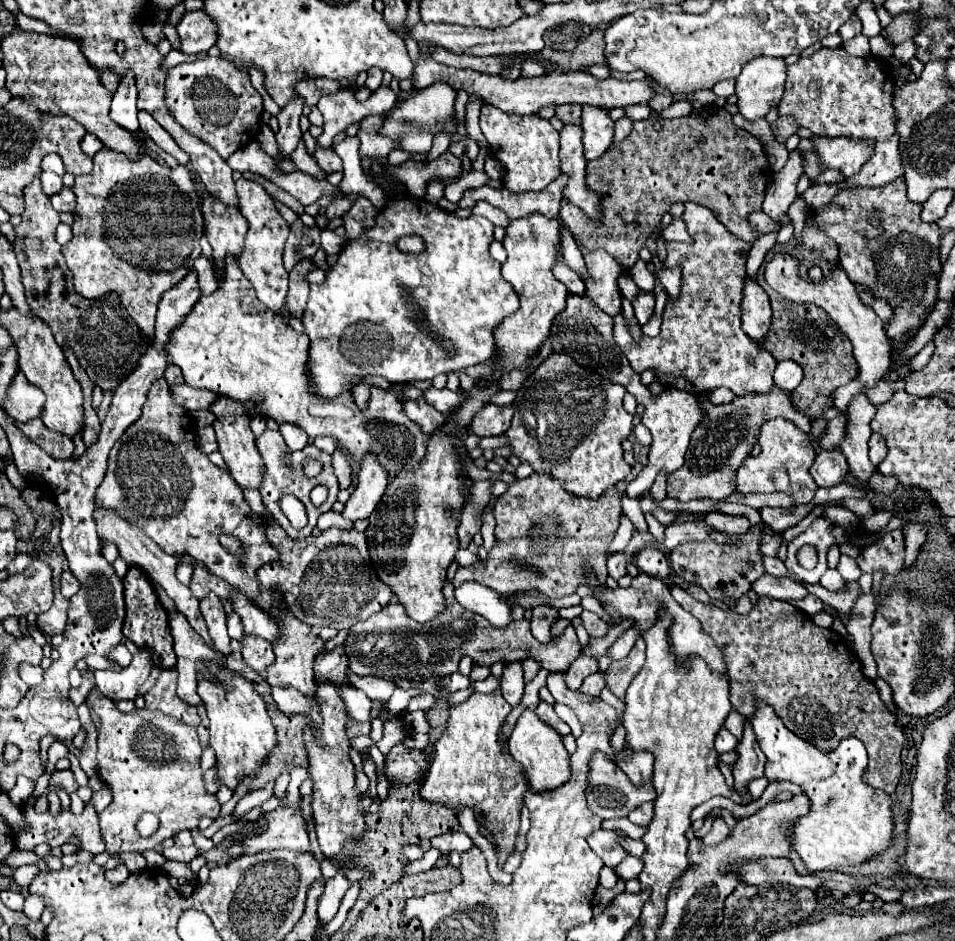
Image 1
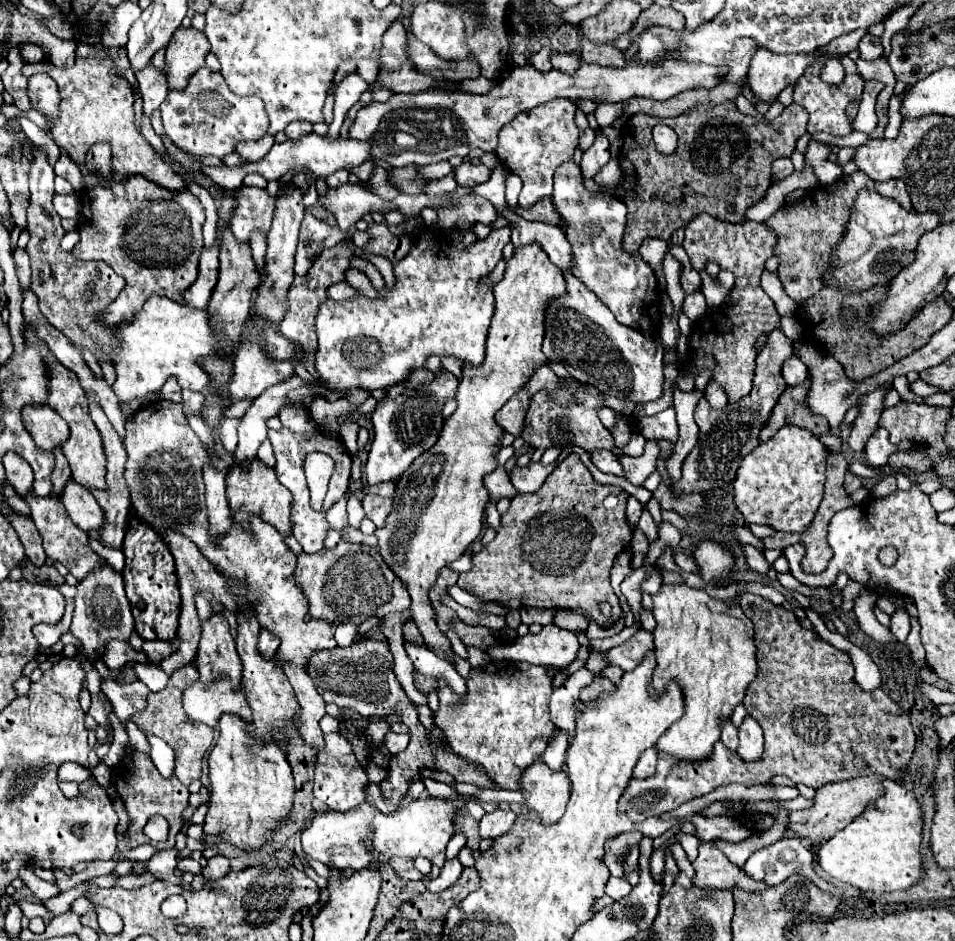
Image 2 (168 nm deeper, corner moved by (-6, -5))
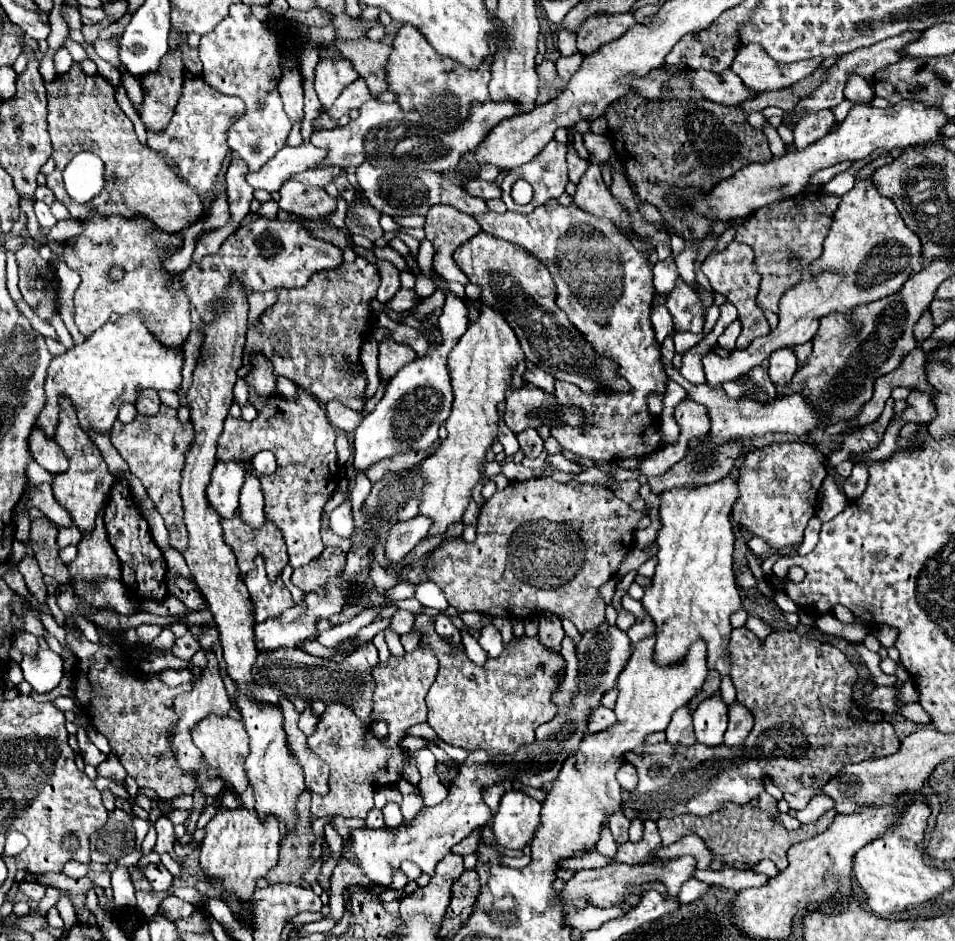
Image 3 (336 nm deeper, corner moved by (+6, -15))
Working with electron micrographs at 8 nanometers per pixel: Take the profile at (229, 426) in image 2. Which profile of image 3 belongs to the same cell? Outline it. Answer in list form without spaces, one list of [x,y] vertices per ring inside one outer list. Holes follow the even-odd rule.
[[[298,390],[296,400],[286,400],[282,396],[260,400],[254,392],[250,392],[250,402],[256,406],[258,418],[244,422],[228,416],[224,422],[224,432],[218,440],[216,458],[248,460],[254,458],[260,450],[272,450],[276,454],[276,472],[260,476],[266,498],[266,514],[284,534],[292,568],[300,568],[320,556],[324,550],[320,538],[320,512],[338,486],[338,464],[334,464],[336,430],[328,422],[320,404],[304,390]]]

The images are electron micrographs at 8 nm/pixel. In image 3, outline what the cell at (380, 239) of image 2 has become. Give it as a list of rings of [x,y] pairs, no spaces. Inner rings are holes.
[[[378,260],[376,268],[378,268],[378,274],[380,274],[378,300],[384,304],[400,290],[400,270],[392,262],[386,262],[386,260]]]

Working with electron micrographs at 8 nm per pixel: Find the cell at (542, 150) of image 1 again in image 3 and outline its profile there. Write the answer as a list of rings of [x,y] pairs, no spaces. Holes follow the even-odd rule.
[[[550,140],[550,142],[544,146],[544,150],[542,150],[540,154],[536,154],[530,162],[526,162],[526,164],[522,164],[522,166],[518,166],[518,168],[510,168],[510,170],[508,170],[508,174],[506,174],[504,182],[502,182],[502,200],[506,202],[506,206],[508,206],[508,210],[510,210],[510,212],[530,214],[534,208],[542,206],[546,200],[550,200],[550,198],[558,198],[558,196],[564,192],[566,184],[568,184],[566,146],[564,146],[564,144],[560,144],[560,142],[556,142],[556,140]],[[520,178],[528,180],[528,182],[532,184],[532,188],[534,188],[534,198],[532,198],[532,202],[530,202],[530,204],[526,204],[526,206],[518,206],[518,204],[512,200],[512,196],[510,196],[512,184],[514,184],[516,180],[520,180]]]

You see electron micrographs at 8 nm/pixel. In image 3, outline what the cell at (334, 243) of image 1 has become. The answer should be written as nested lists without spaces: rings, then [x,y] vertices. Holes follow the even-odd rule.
[[[288,180],[280,188],[280,208],[298,214],[310,222],[330,224],[330,216],[336,212],[338,198],[326,194],[318,186],[306,186],[296,180]]]

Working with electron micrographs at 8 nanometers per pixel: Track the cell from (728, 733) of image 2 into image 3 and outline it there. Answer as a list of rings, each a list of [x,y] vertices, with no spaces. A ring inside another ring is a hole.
[[[720,694],[702,700],[694,712],[694,734],[700,744],[720,746],[728,724],[728,708]]]

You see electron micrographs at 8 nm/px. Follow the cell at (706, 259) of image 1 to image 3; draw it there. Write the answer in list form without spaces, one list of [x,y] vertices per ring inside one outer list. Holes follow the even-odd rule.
[[[732,240],[726,250],[708,254],[708,258],[706,258],[704,264],[702,264],[702,272],[704,272],[706,278],[710,280],[712,288],[714,288],[716,292],[720,292],[722,296],[726,296],[728,302],[734,304],[736,310],[738,310],[738,320],[740,320],[740,324],[742,324],[742,334],[740,334],[740,338],[738,338],[738,342],[736,342],[736,348],[748,348],[748,344],[750,344],[754,338],[760,338],[760,336],[770,334],[770,324],[766,322],[764,314],[762,314],[760,308],[756,306],[756,294],[758,294],[760,274],[756,272],[752,248],[748,248],[746,244],[740,244],[740,242]]]

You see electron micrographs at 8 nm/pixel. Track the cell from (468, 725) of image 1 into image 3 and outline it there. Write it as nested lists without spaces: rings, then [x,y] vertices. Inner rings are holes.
[[[524,636],[522,640],[512,640],[512,644],[506,646],[498,658],[490,660],[490,664],[486,660],[484,666],[476,666],[466,658],[466,654],[456,654],[452,652],[452,648],[450,652],[436,654],[436,658],[440,662],[440,670],[426,696],[428,724],[436,732],[436,736],[450,746],[458,746],[466,752],[486,750],[490,756],[518,752],[522,746],[534,742],[534,730],[540,724],[556,716],[556,708],[550,696],[558,688],[554,676],[566,664],[560,654],[554,654],[548,648],[544,648],[538,642],[538,638]]]

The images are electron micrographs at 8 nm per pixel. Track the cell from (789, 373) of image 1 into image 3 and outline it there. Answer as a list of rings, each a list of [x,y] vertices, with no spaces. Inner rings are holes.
[[[780,348],[772,352],[768,374],[774,386],[790,386],[790,380],[796,374],[796,370],[798,370],[798,362],[790,348]]]

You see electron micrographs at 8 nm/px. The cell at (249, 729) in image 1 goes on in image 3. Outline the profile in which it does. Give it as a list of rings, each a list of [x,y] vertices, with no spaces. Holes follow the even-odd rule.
[[[224,788],[214,798],[216,814],[204,828],[206,834],[200,842],[200,864],[210,878],[222,880],[224,892],[234,892],[240,902],[248,904],[256,890],[256,878],[262,878],[278,862],[280,824],[274,814],[260,816],[256,810],[248,810],[246,806],[238,806],[234,810],[224,808],[222,794],[226,790],[230,788]]]

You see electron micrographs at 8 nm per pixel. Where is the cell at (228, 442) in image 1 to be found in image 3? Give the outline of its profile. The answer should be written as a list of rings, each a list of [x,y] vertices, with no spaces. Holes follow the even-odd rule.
[[[236,510],[232,518],[222,518],[220,524],[224,530],[226,544],[236,554],[240,574],[254,568],[252,560],[258,554],[264,556],[268,576],[280,574],[282,568],[288,564],[284,536],[280,534],[280,528],[272,520],[266,518],[260,528],[252,528],[240,518],[240,510]]]

